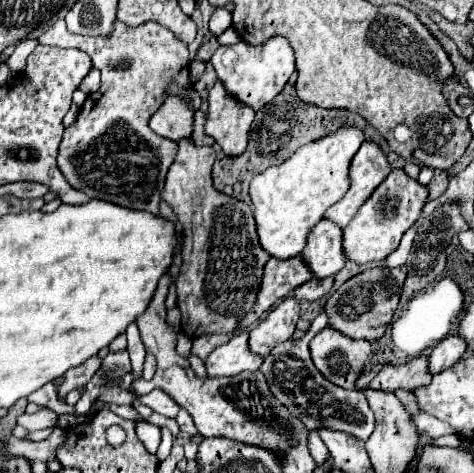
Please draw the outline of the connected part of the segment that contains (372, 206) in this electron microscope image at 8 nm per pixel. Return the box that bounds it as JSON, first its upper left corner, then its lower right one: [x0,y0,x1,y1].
[343,170,427,264]

